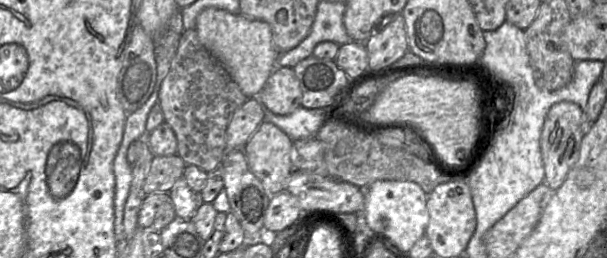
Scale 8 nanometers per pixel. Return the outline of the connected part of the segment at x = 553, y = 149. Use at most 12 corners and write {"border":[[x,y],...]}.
{"border":[[573,102],[549,109],[540,136],[553,191],[577,162],[590,124]]}

